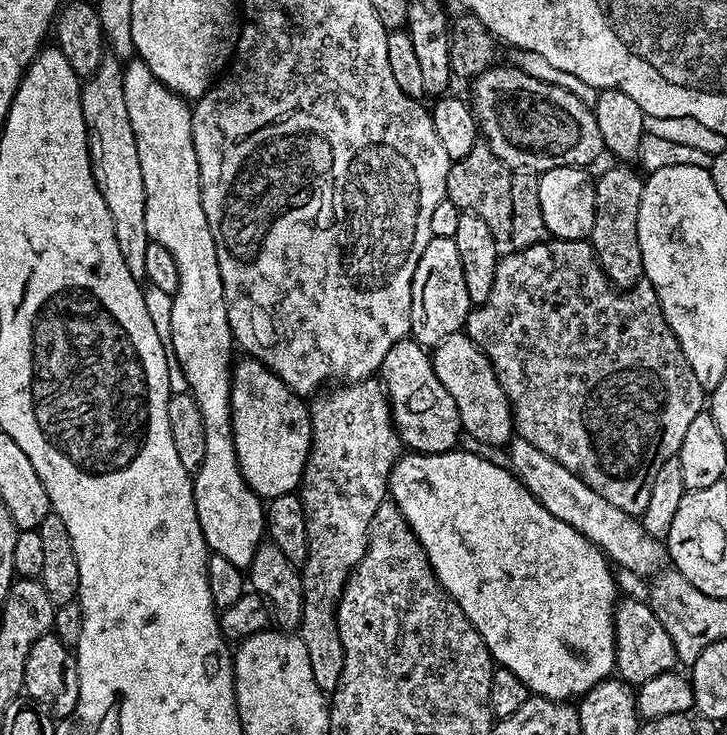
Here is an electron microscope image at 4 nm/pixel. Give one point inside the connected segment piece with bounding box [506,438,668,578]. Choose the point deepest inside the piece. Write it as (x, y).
(620, 536)

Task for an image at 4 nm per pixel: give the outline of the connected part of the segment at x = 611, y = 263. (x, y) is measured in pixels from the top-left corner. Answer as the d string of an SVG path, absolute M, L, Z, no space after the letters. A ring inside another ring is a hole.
M632 166L608 168L594 180L596 205L594 226L590 243L596 251L596 261L608 276L608 281L621 290L633 288L644 276L642 249L638 238L639 204L642 202L644 180L641 173Z

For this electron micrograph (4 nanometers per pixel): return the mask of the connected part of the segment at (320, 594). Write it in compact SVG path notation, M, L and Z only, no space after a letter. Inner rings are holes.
M376 378L344 382L321 391L311 401L310 415L312 449L308 452L304 476L298 489L306 514L308 535L308 557L302 565L304 617L300 620L298 635L310 654L310 671L314 673L314 682L318 682L324 693L331 694L336 691L342 678L344 665L342 638L338 638L336 625L336 603L344 593L348 577L360 565L360 559L368 548L368 527L374 518L374 510L382 507L389 495L388 475L402 455L402 445L400 433L392 422L392 405L388 402L388 393L385 392L383 383Z

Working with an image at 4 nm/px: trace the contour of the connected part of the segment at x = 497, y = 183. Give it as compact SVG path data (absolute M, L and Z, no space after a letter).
M477 142L474 150L466 154L466 158L455 161L449 167L446 178L447 200L454 202L461 212L478 214L482 222L486 222L486 227L490 229L490 234L494 234L497 245L504 246L511 241L510 225L514 218L513 210L510 206L510 182L512 181L513 169L503 164L488 149L487 143Z

